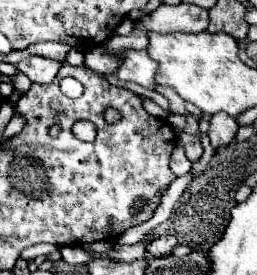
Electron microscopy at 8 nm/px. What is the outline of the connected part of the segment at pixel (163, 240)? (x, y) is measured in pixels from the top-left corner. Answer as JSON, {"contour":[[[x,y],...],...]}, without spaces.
{"contour":[[[158,237],[158,239],[154,239],[152,243],[148,243],[146,251],[148,251],[150,255],[154,255],[154,257],[162,257],[162,255],[170,255],[174,245],[178,245],[176,237]]]}

